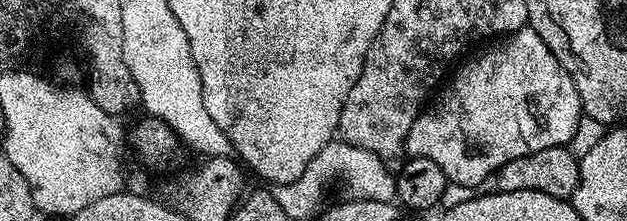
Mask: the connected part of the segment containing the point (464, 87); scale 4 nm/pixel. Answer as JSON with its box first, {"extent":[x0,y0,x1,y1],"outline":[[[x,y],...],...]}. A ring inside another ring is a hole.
{"extent":[404,27,582,187],"outline":[[[525,27],[505,36],[499,43],[489,45],[492,46],[485,53],[470,58],[457,71],[456,78],[449,83],[448,90],[433,109],[425,108],[420,117],[414,119],[414,127],[410,127],[410,135],[404,140],[404,153],[408,157],[434,159],[449,181],[473,187],[482,183],[482,179],[495,175],[502,166],[510,163],[510,159],[546,147],[567,146],[582,116],[578,87],[574,85],[571,73],[552,54],[538,31]]]}

